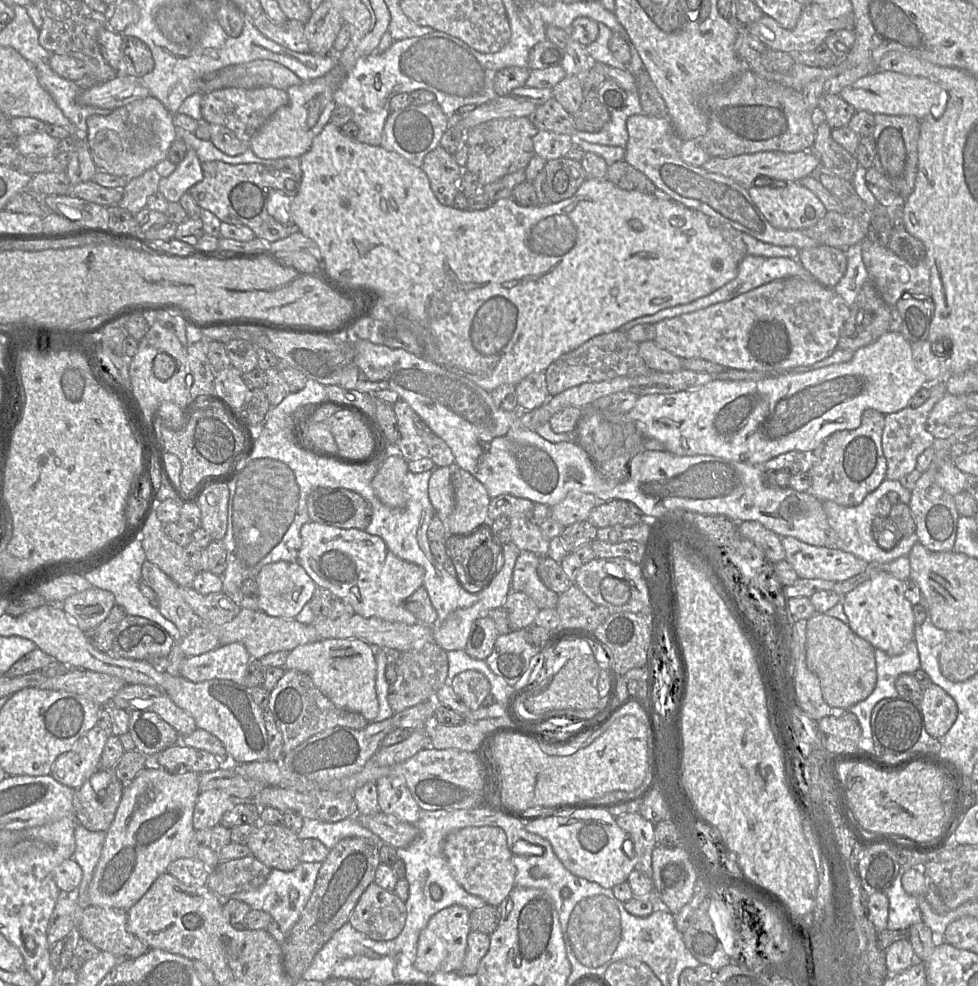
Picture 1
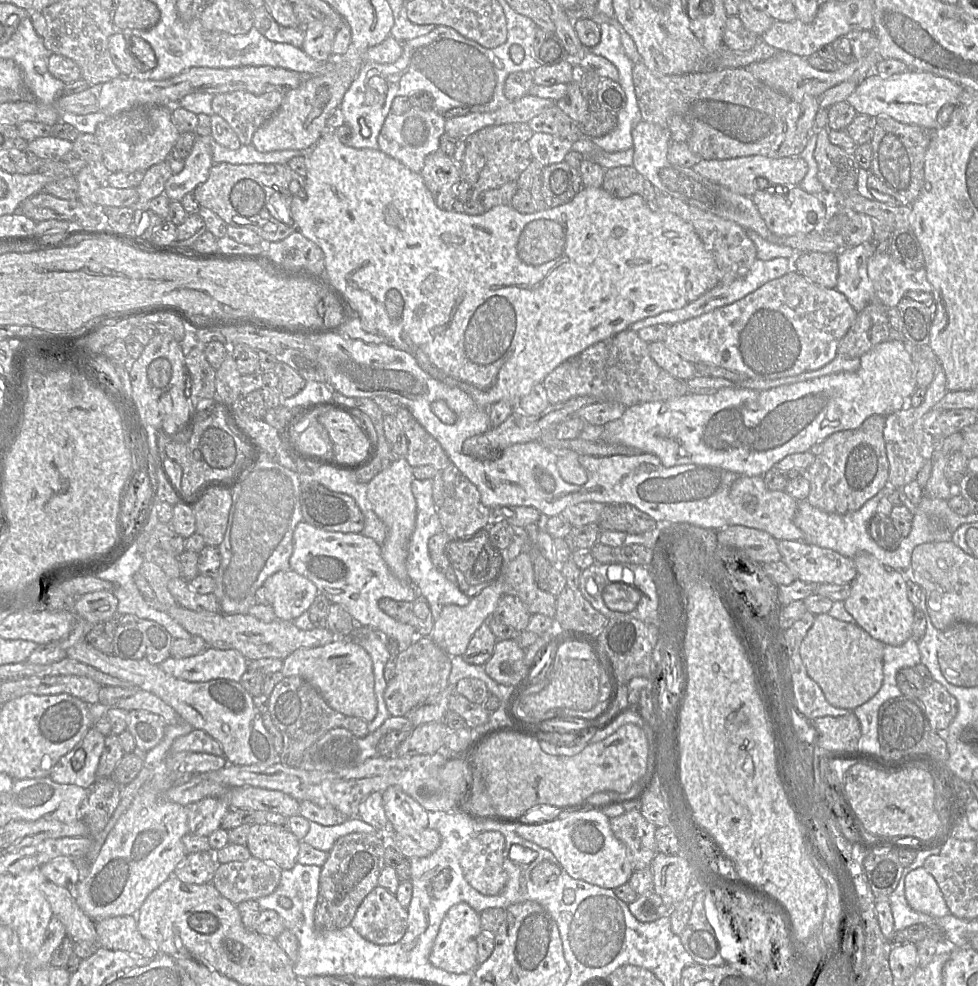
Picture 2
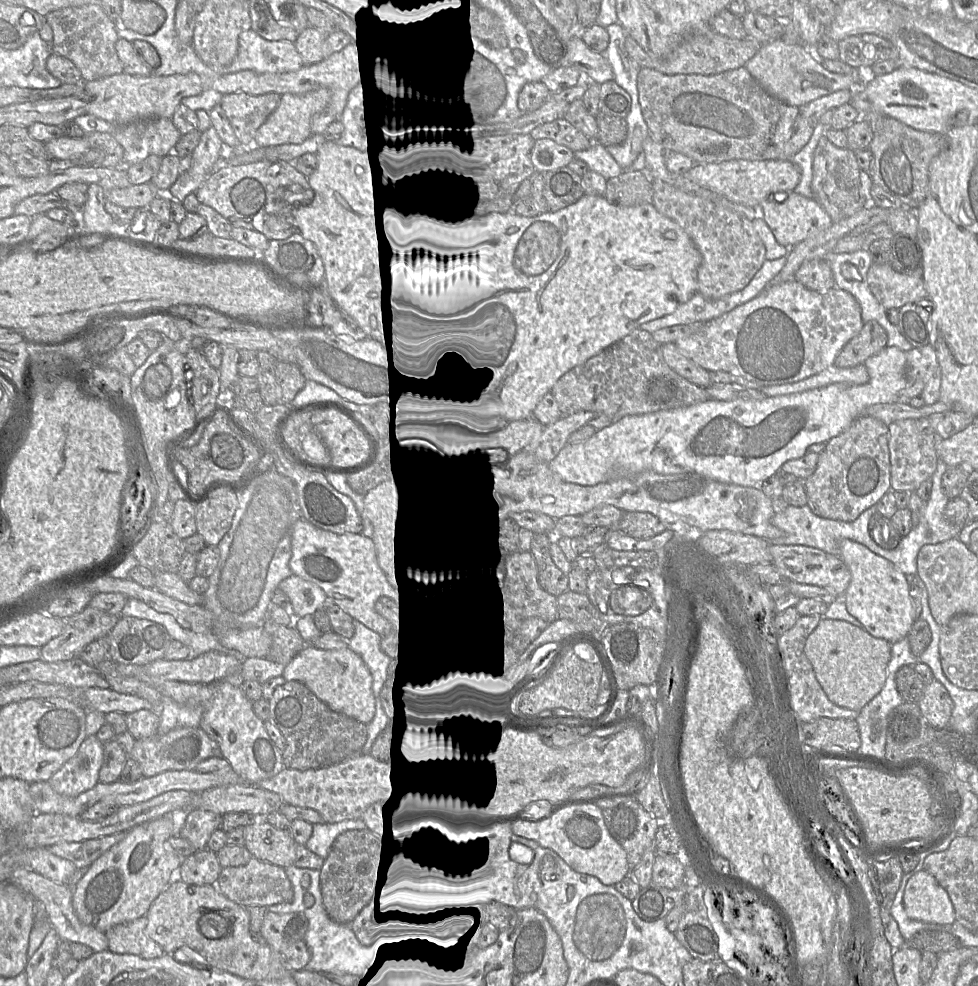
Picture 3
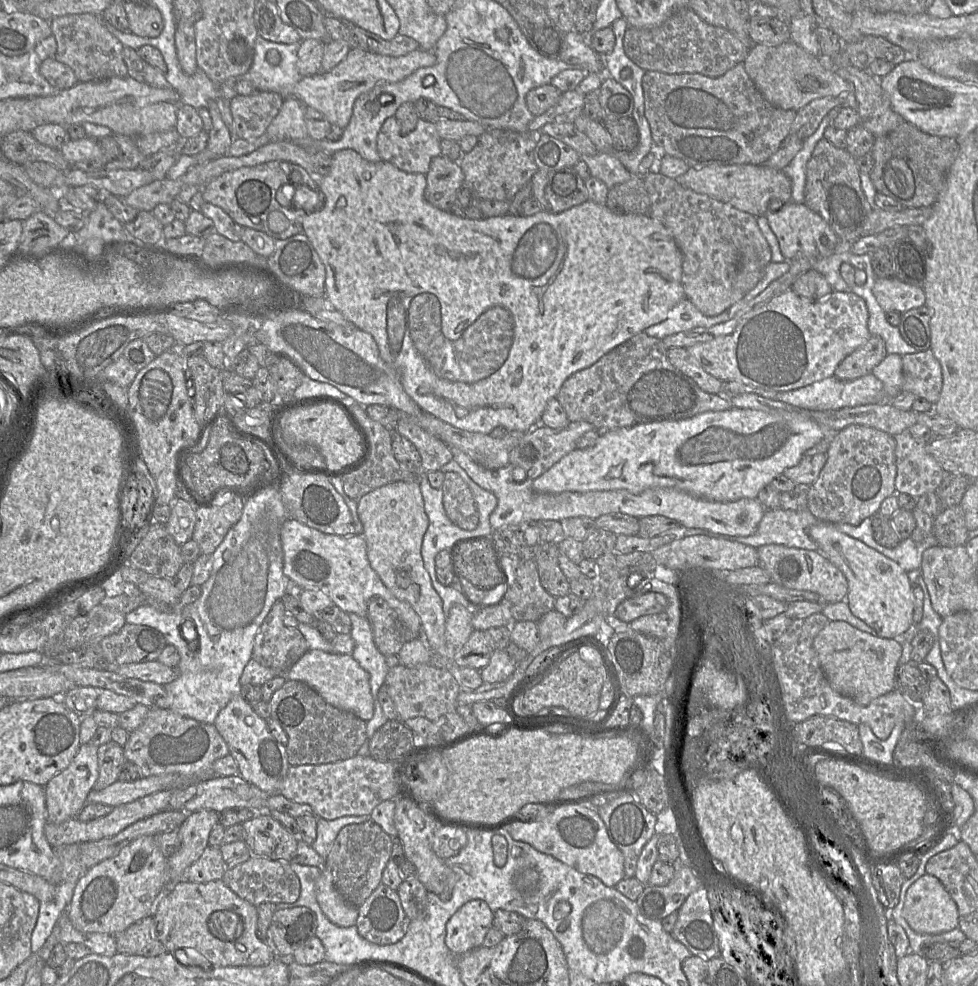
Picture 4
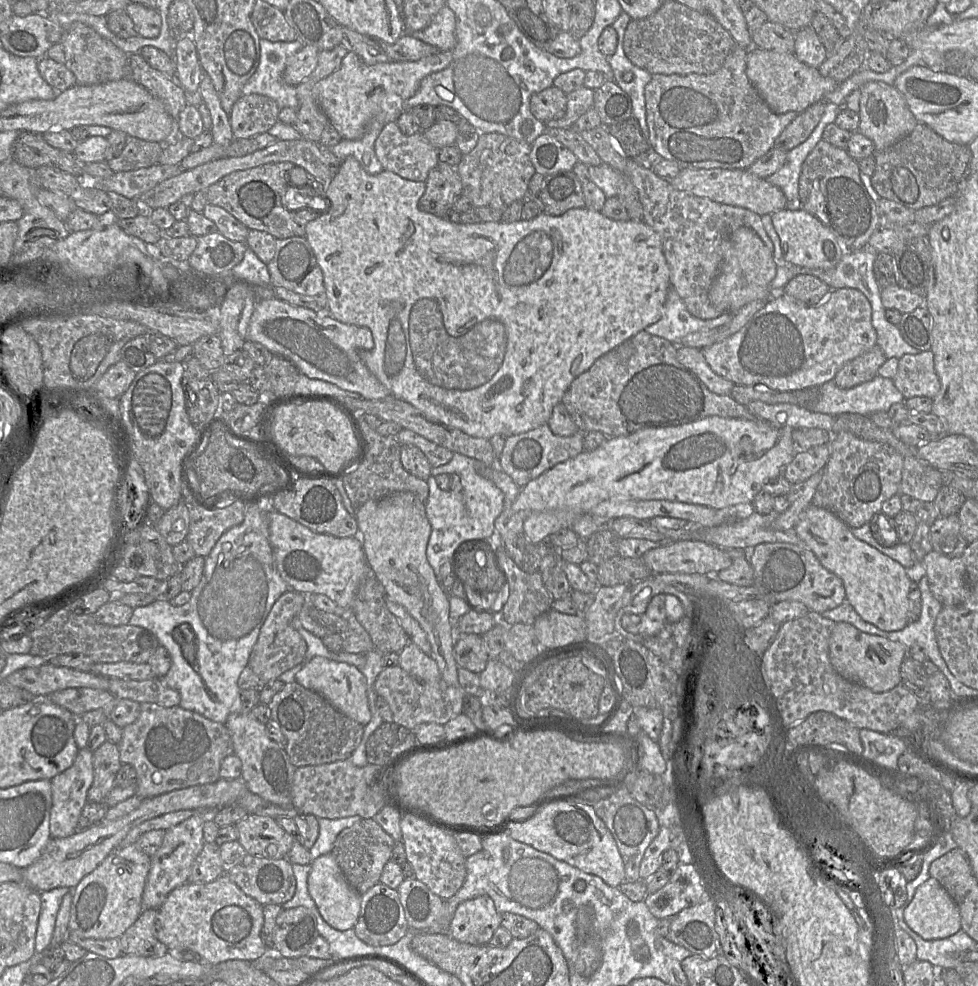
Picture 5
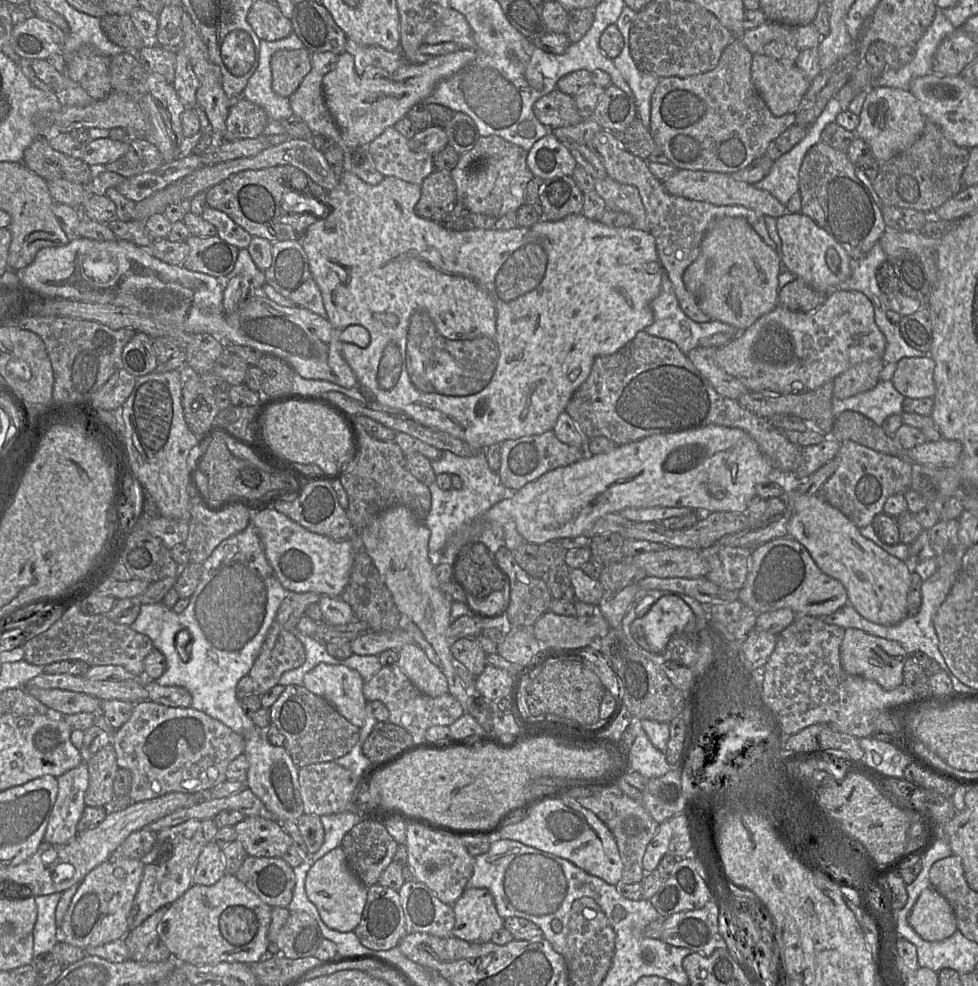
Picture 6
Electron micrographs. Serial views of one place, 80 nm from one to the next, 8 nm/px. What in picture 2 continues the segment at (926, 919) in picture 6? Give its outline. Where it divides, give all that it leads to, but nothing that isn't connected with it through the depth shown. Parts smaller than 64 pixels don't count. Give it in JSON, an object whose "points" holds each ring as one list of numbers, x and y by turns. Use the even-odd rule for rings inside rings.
{"points":[[923,867,907,874,905,898,913,910,928,914,933,918,950,914,935,878]]}

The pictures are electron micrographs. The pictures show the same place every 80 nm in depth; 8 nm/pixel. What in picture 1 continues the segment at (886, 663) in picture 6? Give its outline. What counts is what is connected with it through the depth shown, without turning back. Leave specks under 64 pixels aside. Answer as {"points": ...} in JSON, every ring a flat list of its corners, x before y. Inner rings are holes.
{"points":[[816,613,807,620,805,646,807,667,818,677,823,699,828,705,849,709,873,692,877,680,875,648,856,635,847,624,825,613]]}

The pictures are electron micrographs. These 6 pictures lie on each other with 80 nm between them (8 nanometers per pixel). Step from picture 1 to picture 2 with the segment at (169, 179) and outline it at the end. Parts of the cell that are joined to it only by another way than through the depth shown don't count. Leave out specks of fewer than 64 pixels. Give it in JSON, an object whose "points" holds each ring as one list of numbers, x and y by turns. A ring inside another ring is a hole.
{"points":[[197,136,183,169,166,181,163,194,169,201,180,202,185,194,192,193,207,180,213,165,211,140,210,136]]}

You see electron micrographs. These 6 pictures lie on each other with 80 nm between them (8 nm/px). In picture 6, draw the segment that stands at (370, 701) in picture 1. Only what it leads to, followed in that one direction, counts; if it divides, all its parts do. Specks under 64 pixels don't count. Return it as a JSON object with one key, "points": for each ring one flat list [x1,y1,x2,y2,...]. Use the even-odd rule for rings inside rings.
{"points":[[320,663,304,675,303,685,324,698,353,725,362,728,367,700,363,694,365,680,345,665]]}

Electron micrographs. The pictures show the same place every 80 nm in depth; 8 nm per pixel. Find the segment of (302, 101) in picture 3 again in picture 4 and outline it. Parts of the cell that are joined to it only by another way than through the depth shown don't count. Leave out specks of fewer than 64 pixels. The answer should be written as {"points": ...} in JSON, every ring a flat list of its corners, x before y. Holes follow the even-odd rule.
{"points":[[284,98,279,112,265,132,270,141,291,141,307,137,305,110,306,106,297,98]]}

